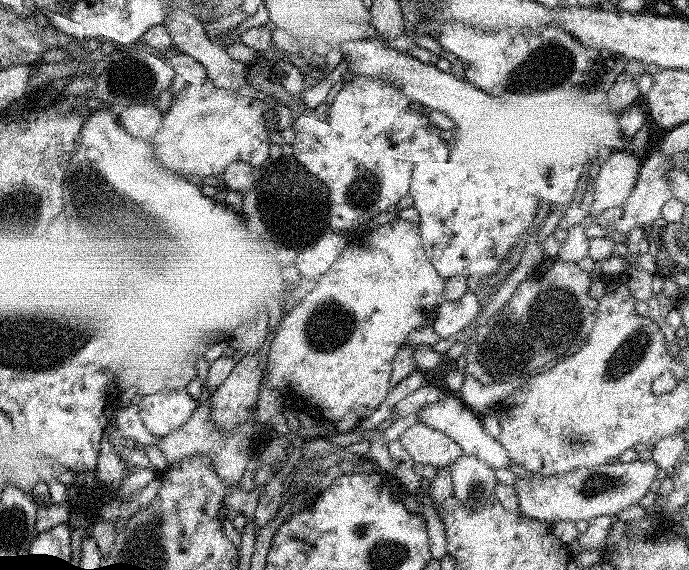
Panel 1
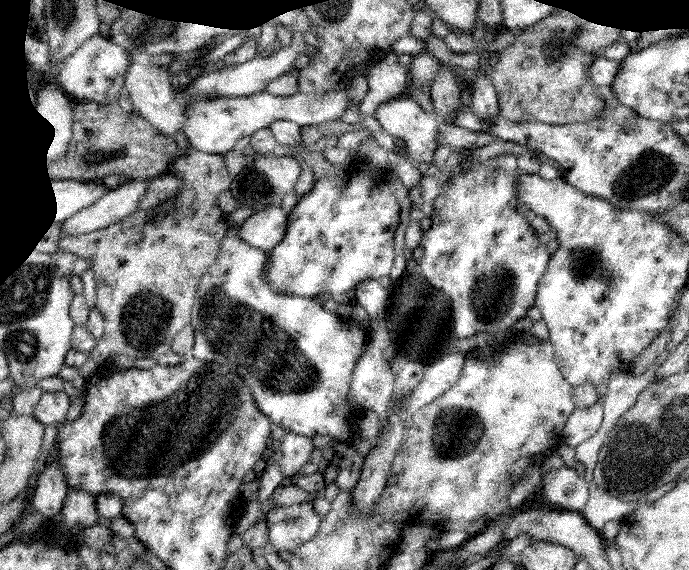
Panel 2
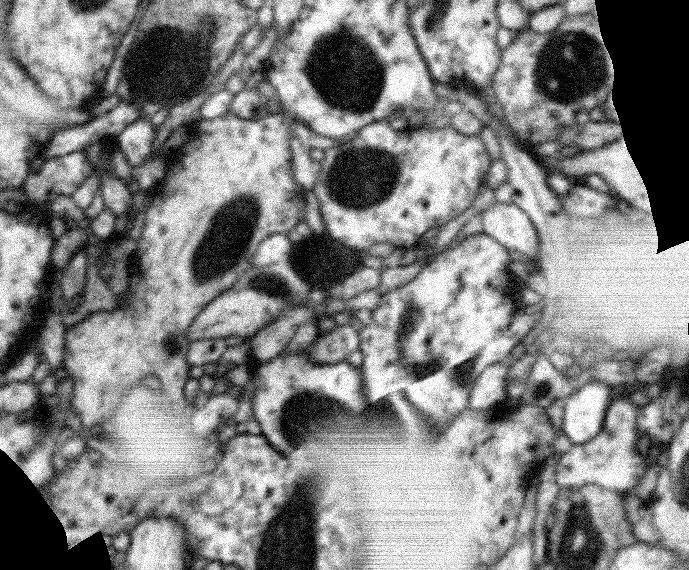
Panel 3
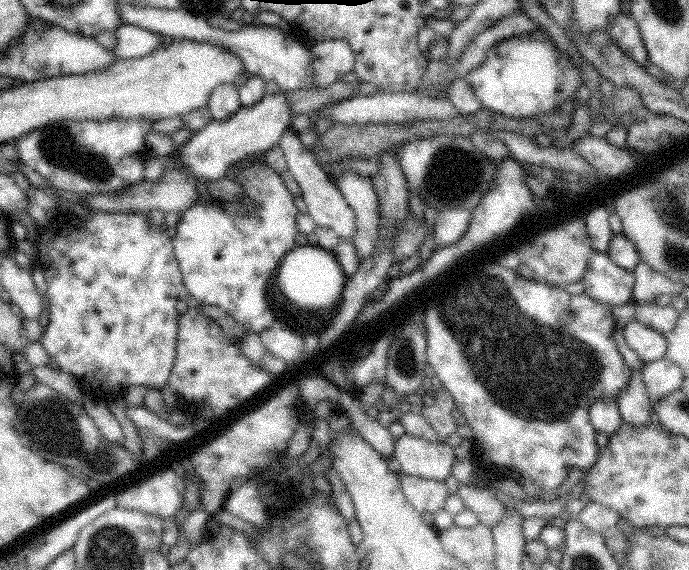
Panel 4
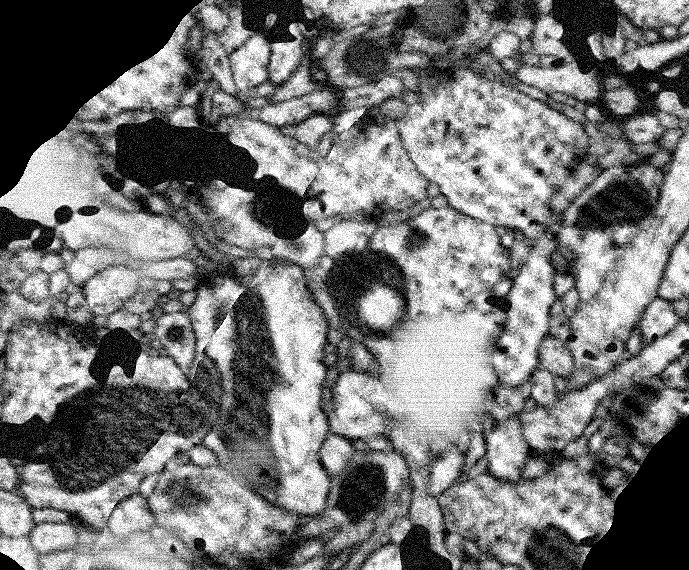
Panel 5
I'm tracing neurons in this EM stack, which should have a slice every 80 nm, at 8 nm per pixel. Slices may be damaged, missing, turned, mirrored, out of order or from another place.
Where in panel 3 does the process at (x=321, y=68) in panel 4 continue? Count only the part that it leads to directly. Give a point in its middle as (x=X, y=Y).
(x=507, y=224)

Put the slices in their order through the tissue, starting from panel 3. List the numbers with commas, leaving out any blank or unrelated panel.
3, 2, 1, 5, 4

